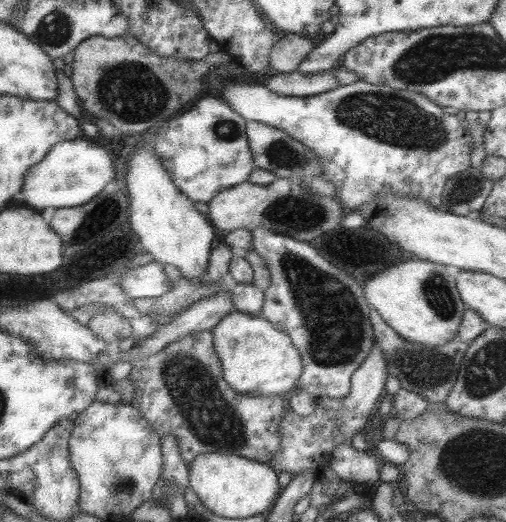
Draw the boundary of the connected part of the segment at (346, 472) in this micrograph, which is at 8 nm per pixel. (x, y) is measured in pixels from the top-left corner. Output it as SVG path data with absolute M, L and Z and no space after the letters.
M353 446L337 447L331 455L329 473L333 476L353 485L371 487L376 491L380 486L378 456L366 450L359 452Z

